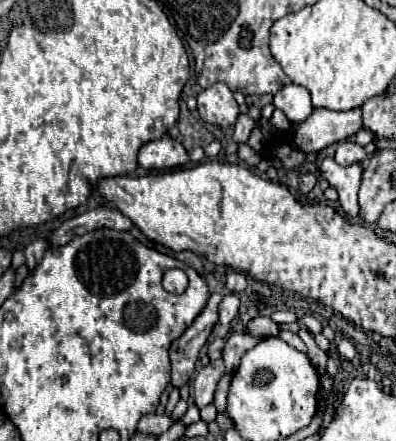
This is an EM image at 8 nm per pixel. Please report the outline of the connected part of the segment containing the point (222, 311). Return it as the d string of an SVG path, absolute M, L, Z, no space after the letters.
M226 294L218 306L218 314L220 314L220 324L230 324L236 316L238 316L238 308L240 308L240 300L236 294Z

